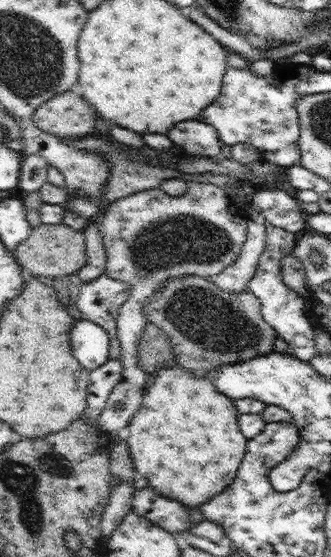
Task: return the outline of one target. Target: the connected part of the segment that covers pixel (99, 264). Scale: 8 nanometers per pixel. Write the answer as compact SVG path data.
M89 224L83 233L85 234L87 259L86 264L76 275L85 284L85 282L93 282L104 274L108 259L96 224Z

